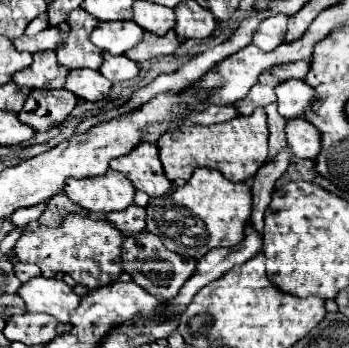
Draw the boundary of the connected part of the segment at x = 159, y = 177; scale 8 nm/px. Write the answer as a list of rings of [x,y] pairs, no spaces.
[[[143,142],[131,150],[131,154],[115,158],[111,162],[111,170],[125,174],[137,190],[151,198],[159,198],[171,190],[171,182],[159,162],[159,150],[151,142]]]

